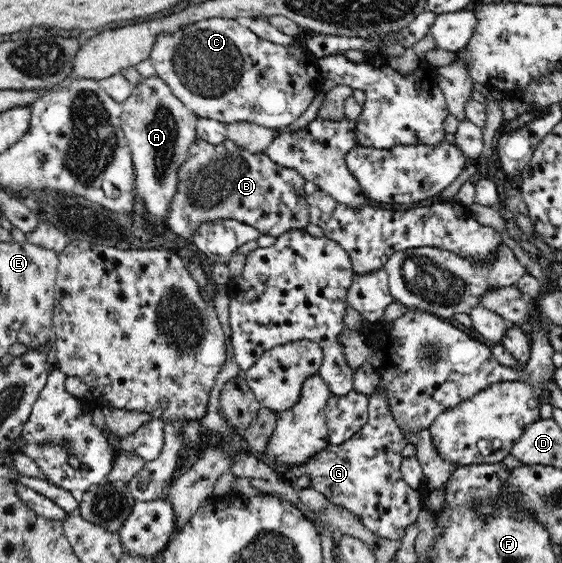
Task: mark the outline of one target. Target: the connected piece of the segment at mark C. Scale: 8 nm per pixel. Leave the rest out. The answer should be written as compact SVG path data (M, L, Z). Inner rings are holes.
M205 19L173 35L159 35L150 59L156 75L198 118L223 124L249 122L273 129L289 125L323 87L315 54L261 39L235 19Z

